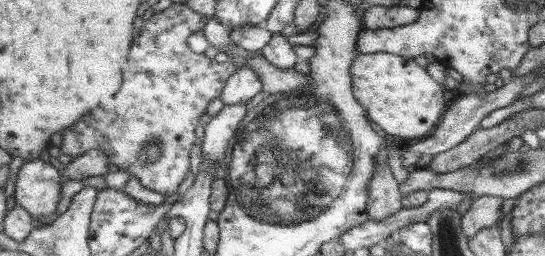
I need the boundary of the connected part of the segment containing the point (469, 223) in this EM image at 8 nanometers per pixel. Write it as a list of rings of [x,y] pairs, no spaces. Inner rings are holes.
[[[483,195],[474,199],[468,210],[461,215],[460,230],[466,238],[474,236],[481,228],[488,228],[500,219],[502,199]]]

